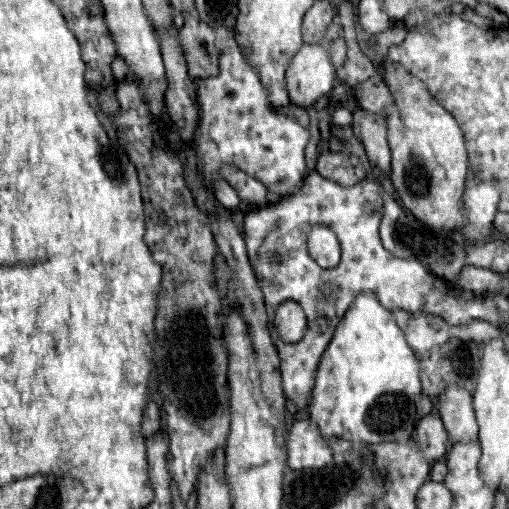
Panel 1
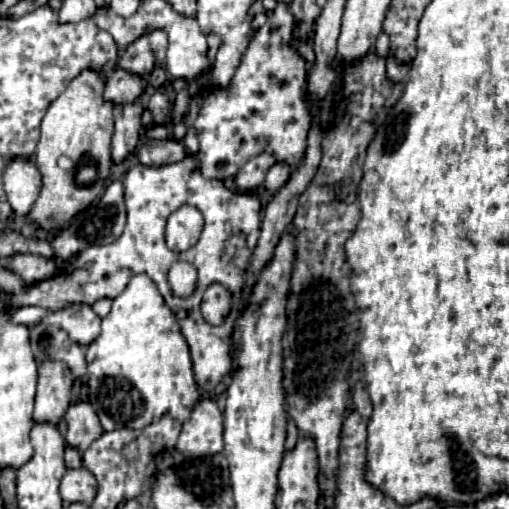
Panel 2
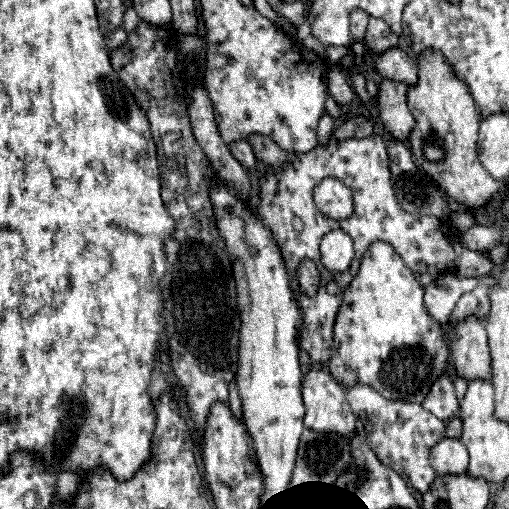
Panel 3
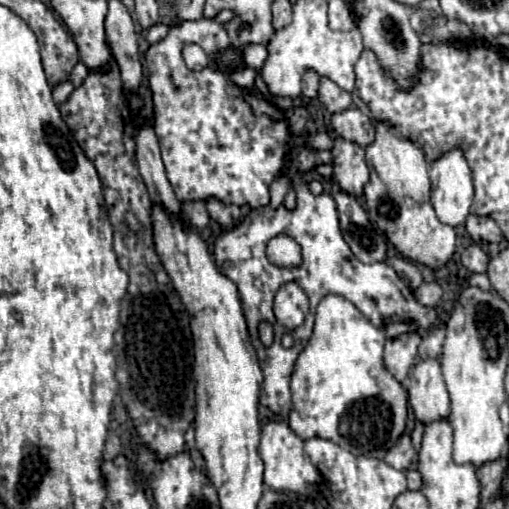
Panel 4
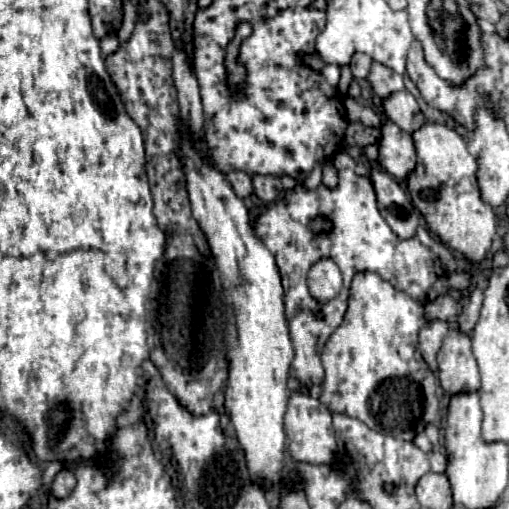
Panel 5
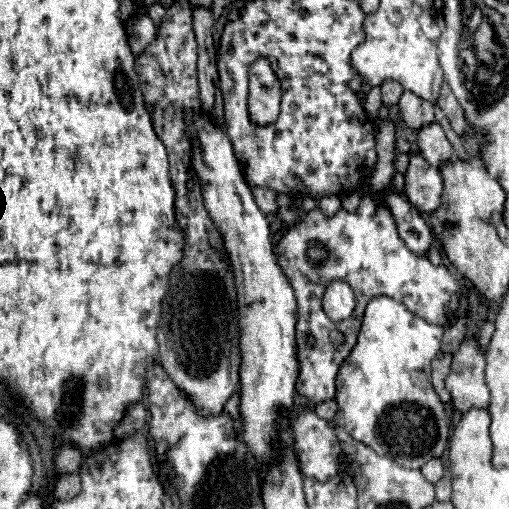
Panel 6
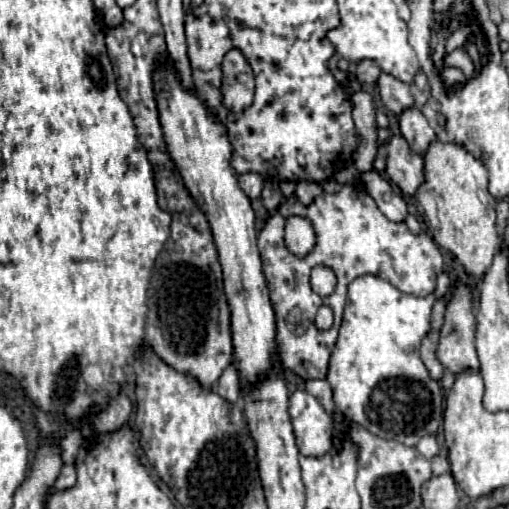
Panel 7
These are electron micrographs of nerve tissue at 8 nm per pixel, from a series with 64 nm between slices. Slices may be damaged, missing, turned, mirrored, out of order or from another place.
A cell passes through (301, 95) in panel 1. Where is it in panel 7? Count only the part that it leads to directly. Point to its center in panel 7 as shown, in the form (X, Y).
(370, 29)

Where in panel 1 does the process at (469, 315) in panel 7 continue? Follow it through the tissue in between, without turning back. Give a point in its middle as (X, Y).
(455, 405)

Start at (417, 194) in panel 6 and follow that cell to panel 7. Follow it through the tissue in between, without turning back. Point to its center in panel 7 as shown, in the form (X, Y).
(404, 166)

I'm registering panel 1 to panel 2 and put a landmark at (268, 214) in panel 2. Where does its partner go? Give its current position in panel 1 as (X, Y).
(237, 233)

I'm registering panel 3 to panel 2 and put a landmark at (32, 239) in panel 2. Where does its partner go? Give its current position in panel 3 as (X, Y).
(486, 206)

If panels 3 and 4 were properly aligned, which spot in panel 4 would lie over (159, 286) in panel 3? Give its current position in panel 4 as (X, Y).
(114, 345)

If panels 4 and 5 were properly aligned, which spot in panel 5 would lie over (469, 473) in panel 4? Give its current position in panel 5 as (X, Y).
(494, 457)

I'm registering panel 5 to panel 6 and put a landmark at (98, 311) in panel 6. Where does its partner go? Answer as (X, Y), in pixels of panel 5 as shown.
(84, 304)

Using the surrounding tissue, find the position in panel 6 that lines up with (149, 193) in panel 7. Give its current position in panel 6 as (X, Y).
(169, 204)

